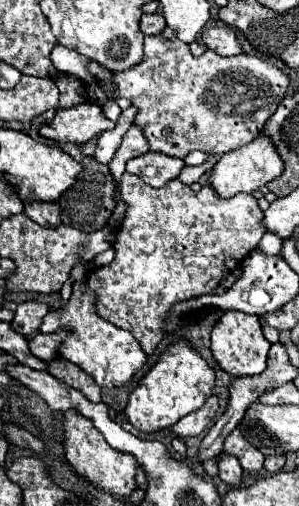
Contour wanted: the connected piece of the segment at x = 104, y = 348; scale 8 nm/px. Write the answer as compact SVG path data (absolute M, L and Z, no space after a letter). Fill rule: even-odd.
M74 282L72 296L70 296L68 304L58 308L58 310L48 312L42 320L40 332L52 334L60 328L70 330L70 334L66 336L66 340L58 348L58 356L80 366L86 374L92 376L92 380L100 388L120 388L120 386L126 386L132 380L132 376L144 366L146 354L142 352L142 348L138 346L136 338L130 332L114 328L108 320L102 320L102 322L98 320L100 316L96 312L96 300L94 298L96 298L96 294L84 282ZM98 328L102 330L100 336L96 336Z

